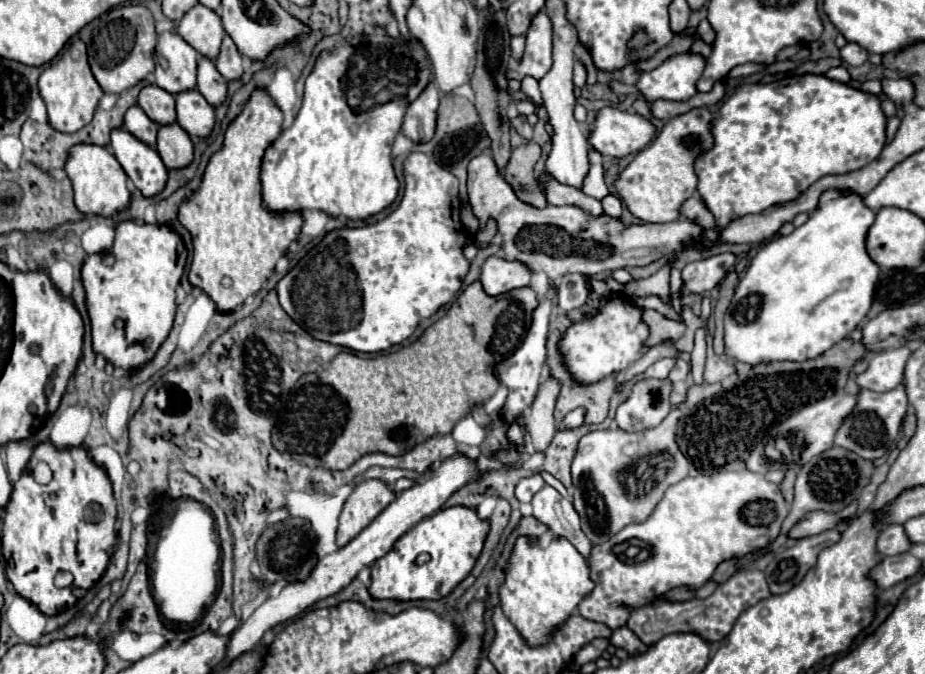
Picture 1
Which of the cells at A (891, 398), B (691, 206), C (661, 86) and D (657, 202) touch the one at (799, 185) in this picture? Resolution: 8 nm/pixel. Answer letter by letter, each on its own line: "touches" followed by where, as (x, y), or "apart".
A: apart
B: touches (707, 207)
C: apart
D: touches (703, 152)

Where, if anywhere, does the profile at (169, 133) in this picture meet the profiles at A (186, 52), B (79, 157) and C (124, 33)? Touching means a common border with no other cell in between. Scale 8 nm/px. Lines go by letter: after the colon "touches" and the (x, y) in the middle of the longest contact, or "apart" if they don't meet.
A: apart
B: apart
C: apart

